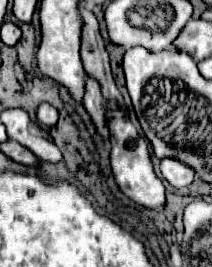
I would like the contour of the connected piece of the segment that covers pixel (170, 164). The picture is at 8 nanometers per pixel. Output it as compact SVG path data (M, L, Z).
M167 157L161 159L161 173L177 189L191 185L195 179L195 169L191 169L189 165L185 165L177 159L167 159Z

